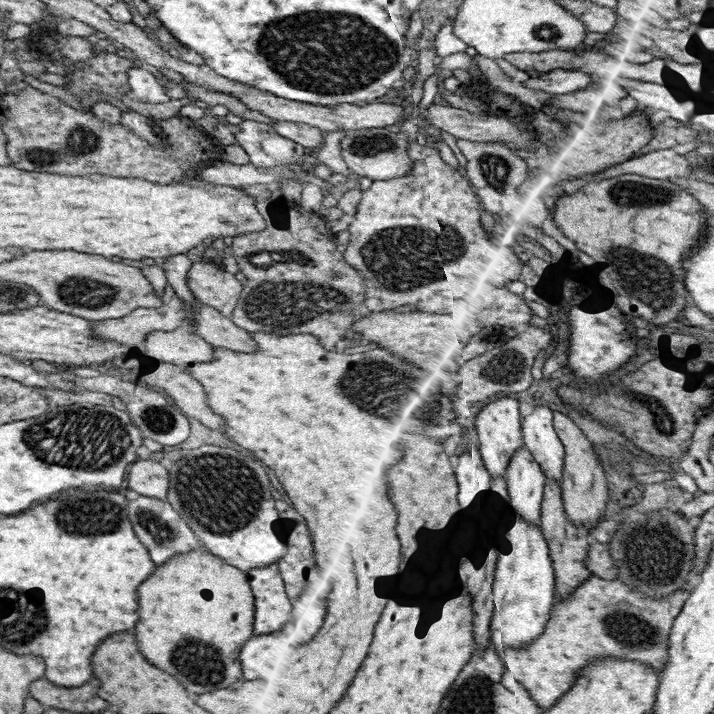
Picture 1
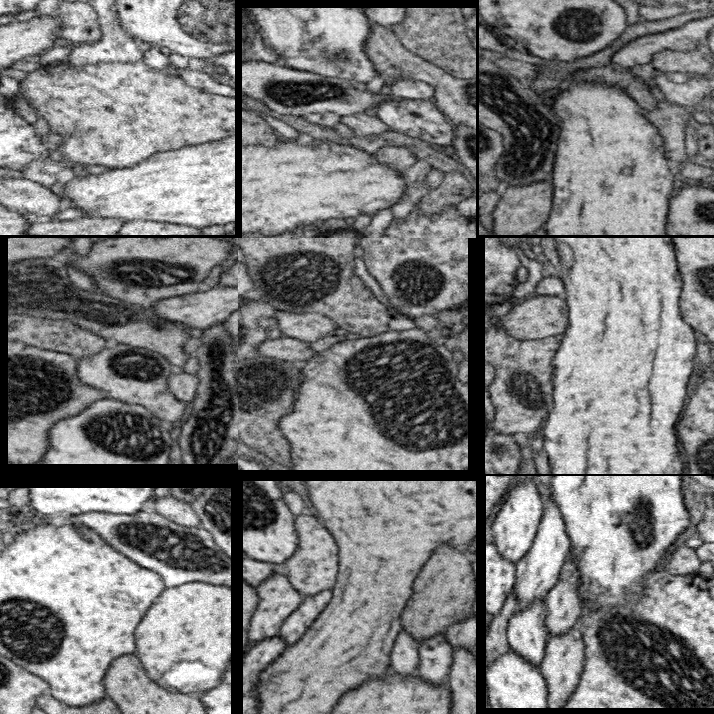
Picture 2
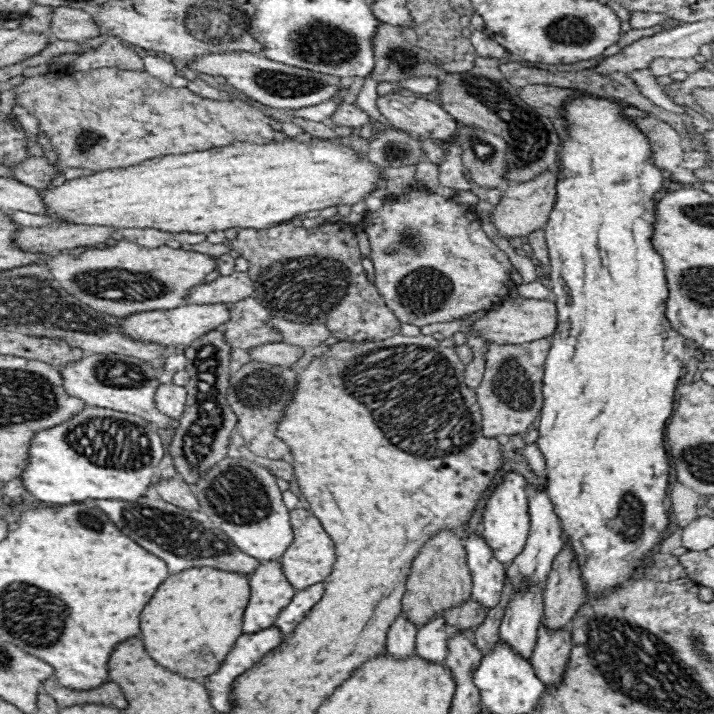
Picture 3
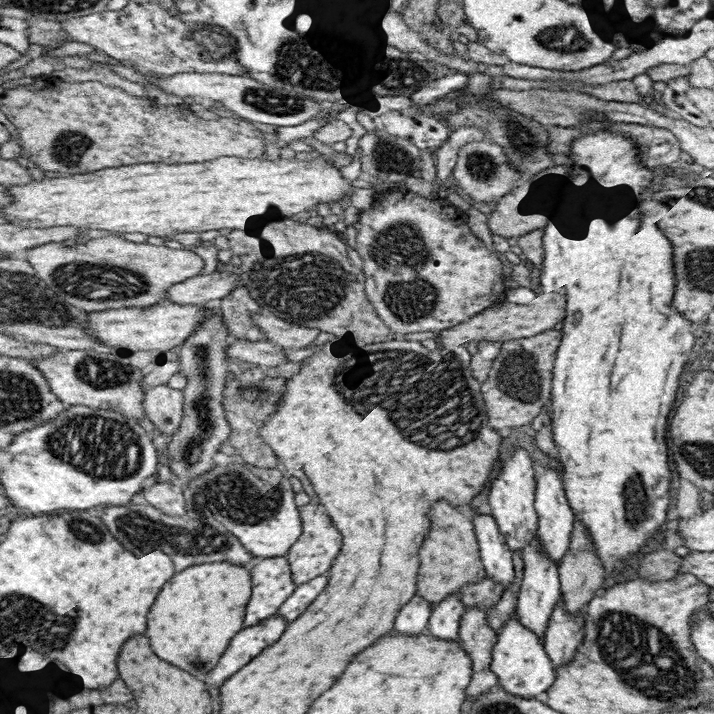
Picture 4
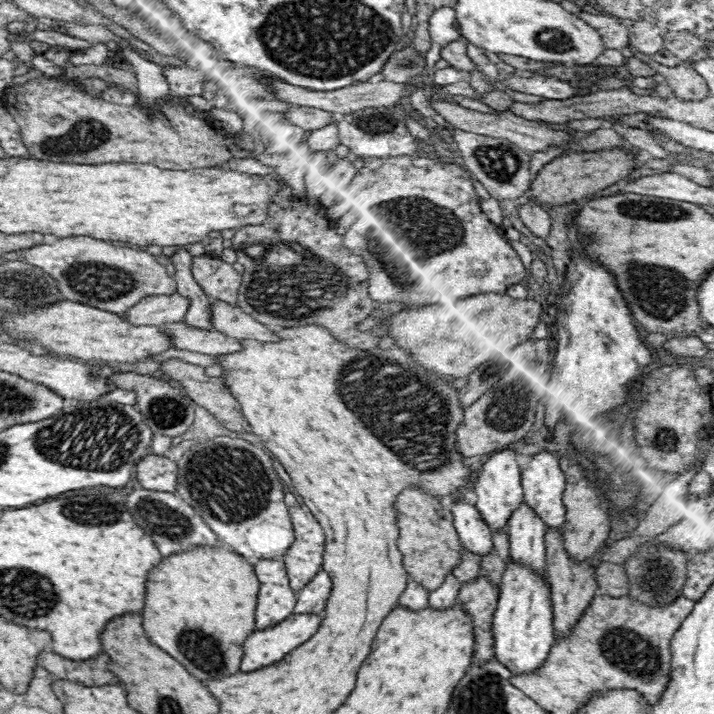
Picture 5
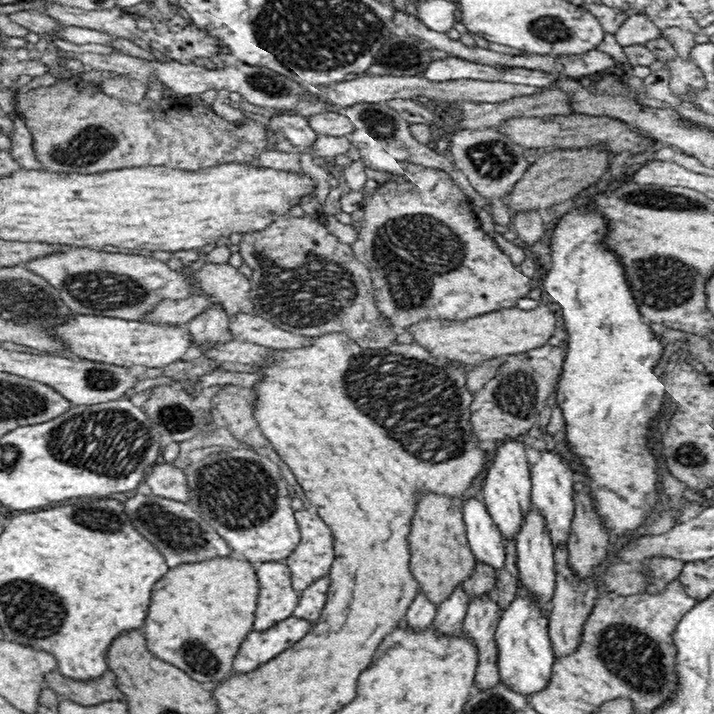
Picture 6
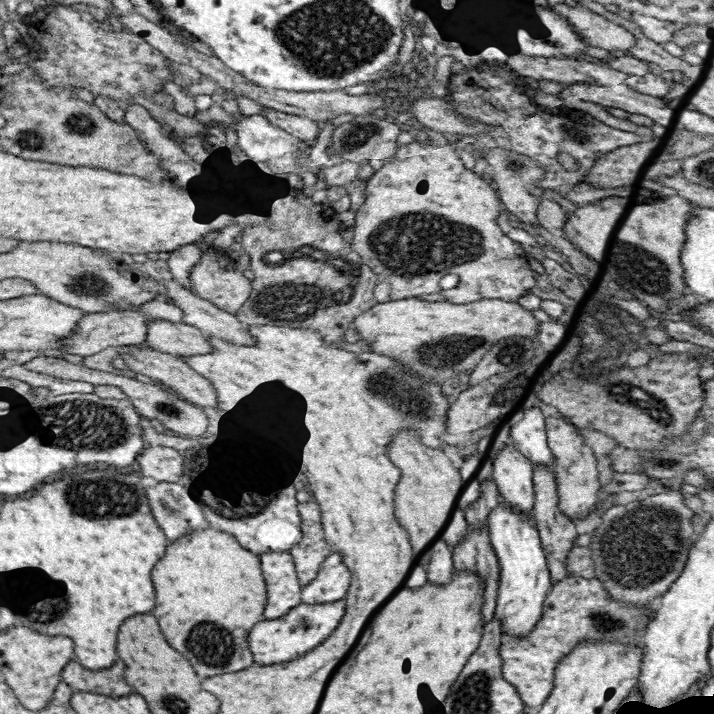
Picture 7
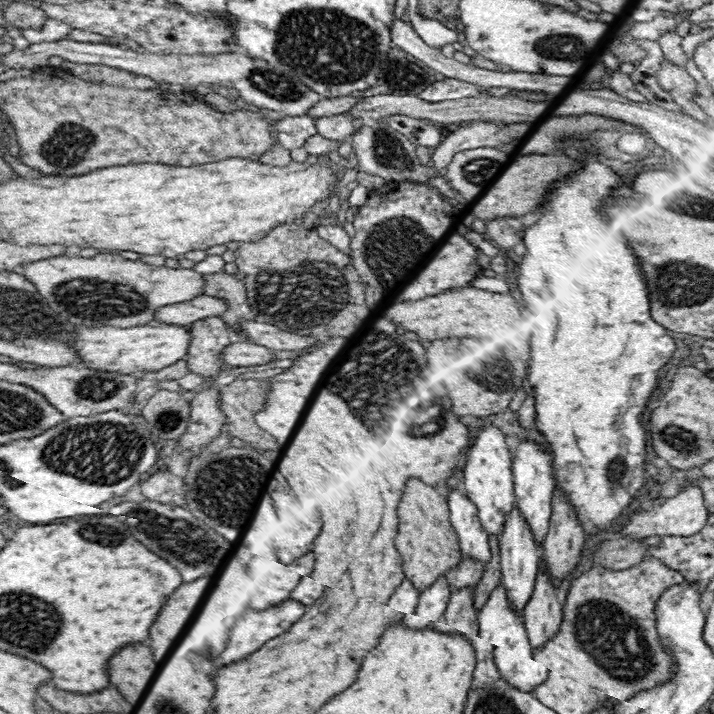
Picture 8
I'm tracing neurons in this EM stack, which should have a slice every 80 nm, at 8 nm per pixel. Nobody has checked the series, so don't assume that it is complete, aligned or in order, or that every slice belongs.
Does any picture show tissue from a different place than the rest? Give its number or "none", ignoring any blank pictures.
none

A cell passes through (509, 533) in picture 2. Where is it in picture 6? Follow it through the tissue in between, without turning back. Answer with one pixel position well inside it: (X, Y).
(506, 495)

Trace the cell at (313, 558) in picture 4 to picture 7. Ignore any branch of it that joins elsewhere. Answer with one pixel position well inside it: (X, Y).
(308, 552)

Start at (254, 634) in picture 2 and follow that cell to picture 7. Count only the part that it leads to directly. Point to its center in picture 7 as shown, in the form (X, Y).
(284, 592)

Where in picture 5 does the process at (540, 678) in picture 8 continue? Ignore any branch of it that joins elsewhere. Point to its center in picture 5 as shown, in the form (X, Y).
(522, 628)

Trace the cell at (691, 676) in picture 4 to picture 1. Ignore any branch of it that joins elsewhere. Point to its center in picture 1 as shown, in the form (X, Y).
(606, 620)

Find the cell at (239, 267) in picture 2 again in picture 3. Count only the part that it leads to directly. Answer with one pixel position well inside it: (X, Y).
(226, 289)

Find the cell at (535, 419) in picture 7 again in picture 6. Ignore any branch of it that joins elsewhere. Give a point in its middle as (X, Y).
(551, 480)

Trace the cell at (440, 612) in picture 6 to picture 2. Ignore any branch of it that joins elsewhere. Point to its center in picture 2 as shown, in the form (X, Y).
(435, 654)

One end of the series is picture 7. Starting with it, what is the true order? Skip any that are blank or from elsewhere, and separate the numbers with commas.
7, 1, 5, 6, 8, 4, 3, 2

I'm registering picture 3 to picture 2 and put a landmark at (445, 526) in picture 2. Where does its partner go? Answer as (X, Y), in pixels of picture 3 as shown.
(440, 521)

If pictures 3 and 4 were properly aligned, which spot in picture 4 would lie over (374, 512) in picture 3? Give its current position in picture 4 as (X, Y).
(386, 505)

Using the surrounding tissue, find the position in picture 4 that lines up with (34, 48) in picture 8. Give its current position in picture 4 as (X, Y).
(37, 60)

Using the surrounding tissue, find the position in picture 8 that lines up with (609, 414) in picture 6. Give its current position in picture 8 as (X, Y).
(590, 393)

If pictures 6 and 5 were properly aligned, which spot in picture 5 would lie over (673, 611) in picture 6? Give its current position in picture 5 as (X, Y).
(675, 613)

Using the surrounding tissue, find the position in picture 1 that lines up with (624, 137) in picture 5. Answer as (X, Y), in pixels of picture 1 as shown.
(621, 111)

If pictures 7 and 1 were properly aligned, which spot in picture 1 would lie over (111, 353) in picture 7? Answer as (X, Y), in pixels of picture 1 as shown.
(105, 361)

